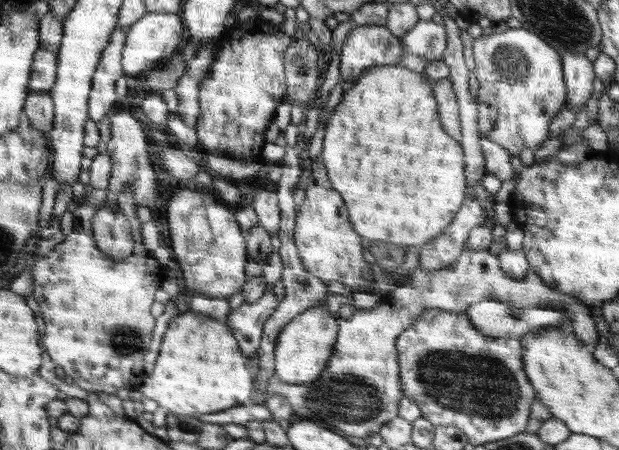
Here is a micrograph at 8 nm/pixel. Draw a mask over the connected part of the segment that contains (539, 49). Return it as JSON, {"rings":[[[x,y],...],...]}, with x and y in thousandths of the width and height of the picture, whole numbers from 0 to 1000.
{"rings":[[[817,60],[809,73],[790,69],[766,87],[763,120],[769,140],[767,158],[774,182],[771,218],[772,284],[777,302],[788,304],[821,338],[821,349],[840,342],[847,327],[869,331],[889,307],[889,273],[895,256],[913,240],[918,227],[918,198],[911,171],[911,131],[892,100],[868,73],[851,62]]]}

